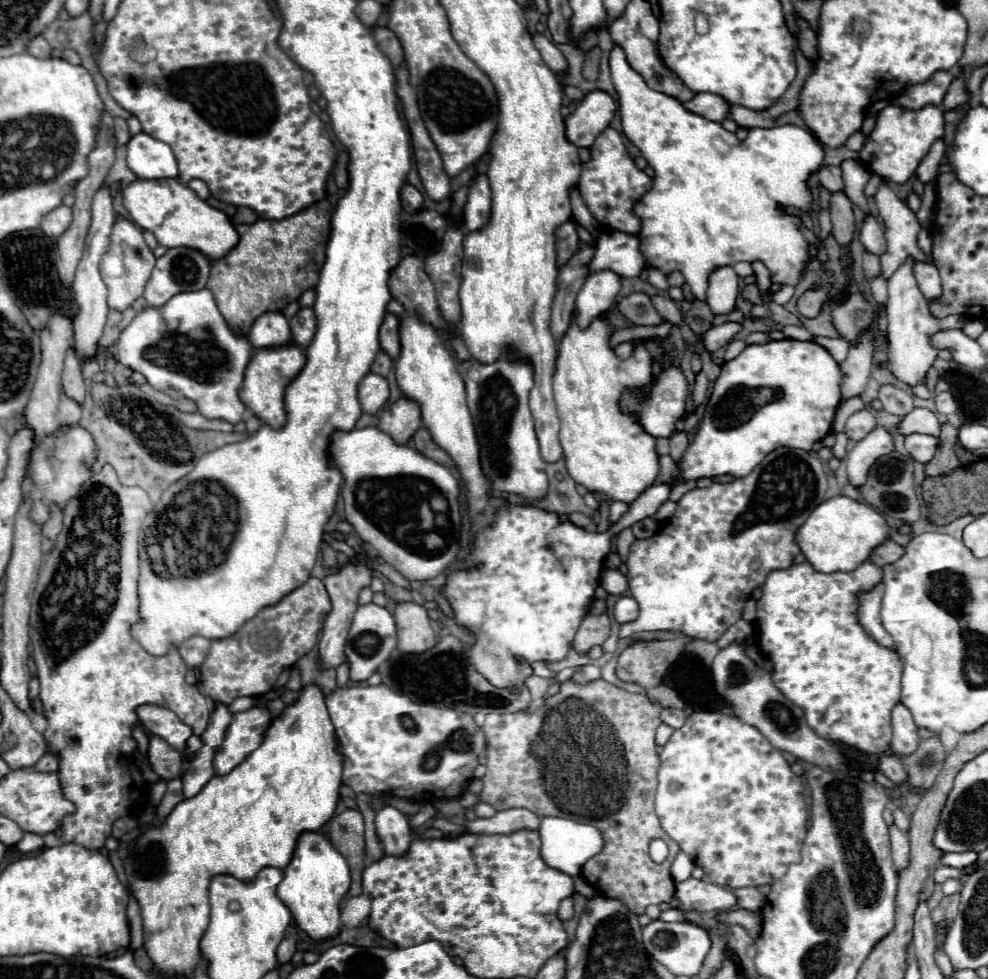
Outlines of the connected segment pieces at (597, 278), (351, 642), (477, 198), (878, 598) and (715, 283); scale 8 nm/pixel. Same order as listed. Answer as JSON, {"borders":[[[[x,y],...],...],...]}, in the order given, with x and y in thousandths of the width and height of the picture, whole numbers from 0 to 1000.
{"borders":[[[[619,276],[599,278],[591,292],[583,302],[583,329],[587,335],[593,335],[605,321],[617,317],[626,298],[628,298],[628,282]]],[[[368,617],[362,619],[354,646],[352,646],[352,654],[350,654],[350,674],[354,680],[354,695],[358,697],[366,697],[372,695],[387,676],[391,676],[395,672],[395,666],[401,662],[401,639],[399,639],[399,629],[381,617]]],[[[484,180],[474,196],[474,206],[470,210],[470,231],[474,237],[480,237],[484,233],[492,231],[492,225],[496,225],[496,188],[492,180]]],[[[889,597],[885,603],[870,607],[870,621],[868,621],[868,633],[874,639],[874,644],[893,660],[905,662],[903,650],[895,644],[891,635],[891,615],[893,615],[895,597]]],[[[741,272],[725,274],[717,286],[717,313],[723,321],[739,321],[747,302],[747,282]]]]}

